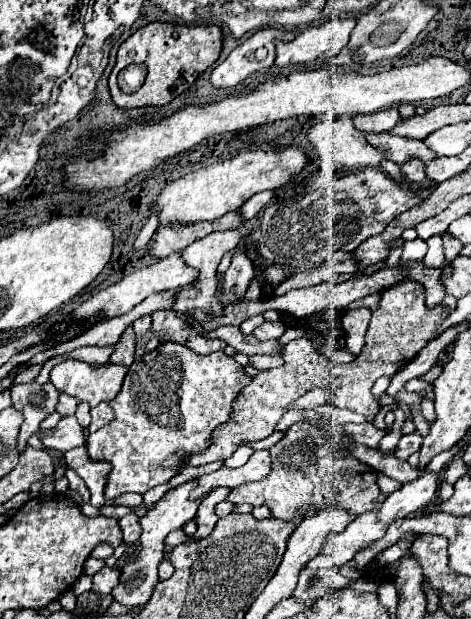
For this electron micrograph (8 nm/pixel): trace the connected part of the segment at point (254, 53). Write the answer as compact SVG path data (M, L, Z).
M260 29L240 47L236 47L210 75L210 83L218 89L236 87L250 73L270 69L276 57L276 41L290 41L292 35L278 29Z

